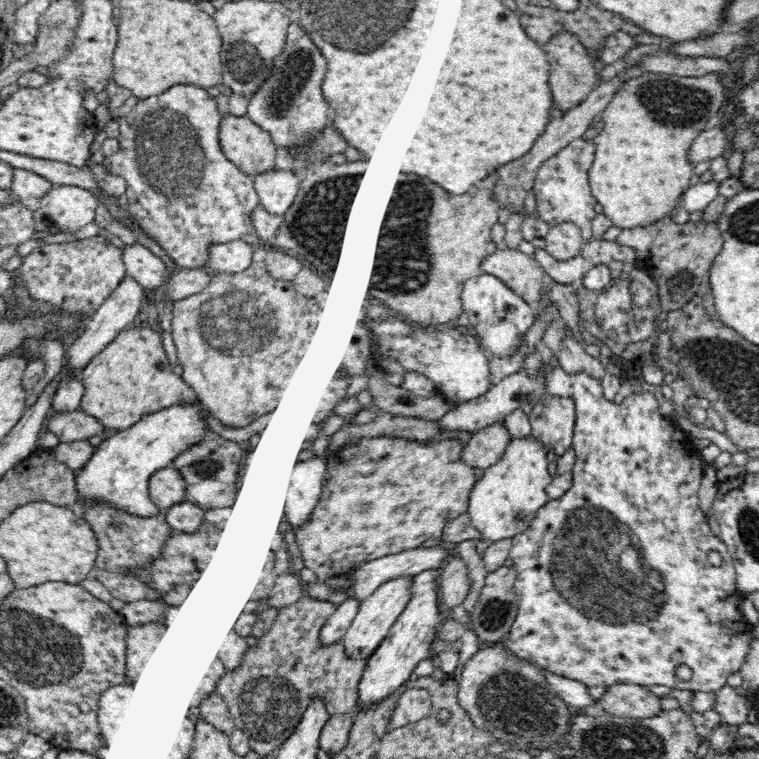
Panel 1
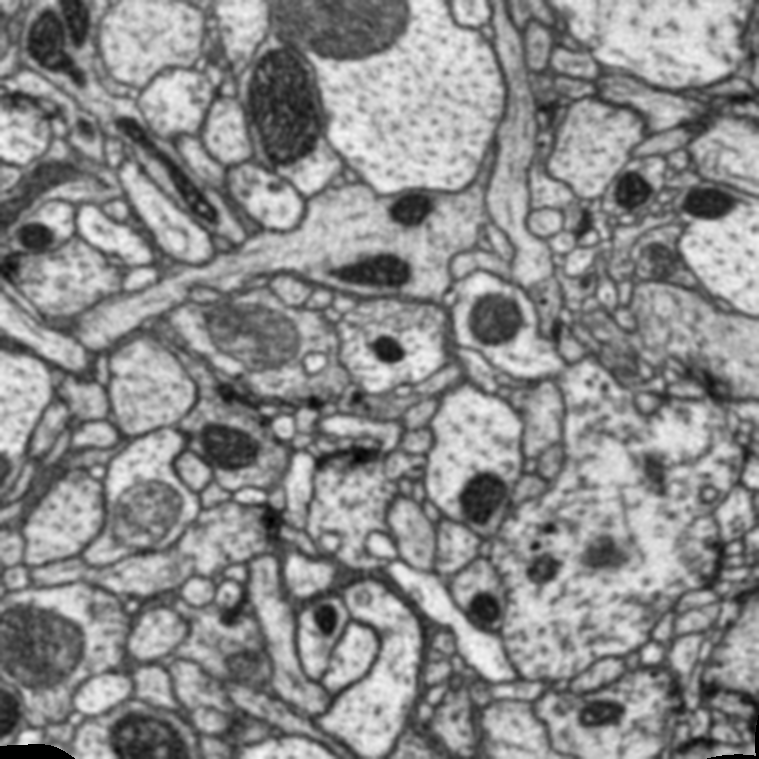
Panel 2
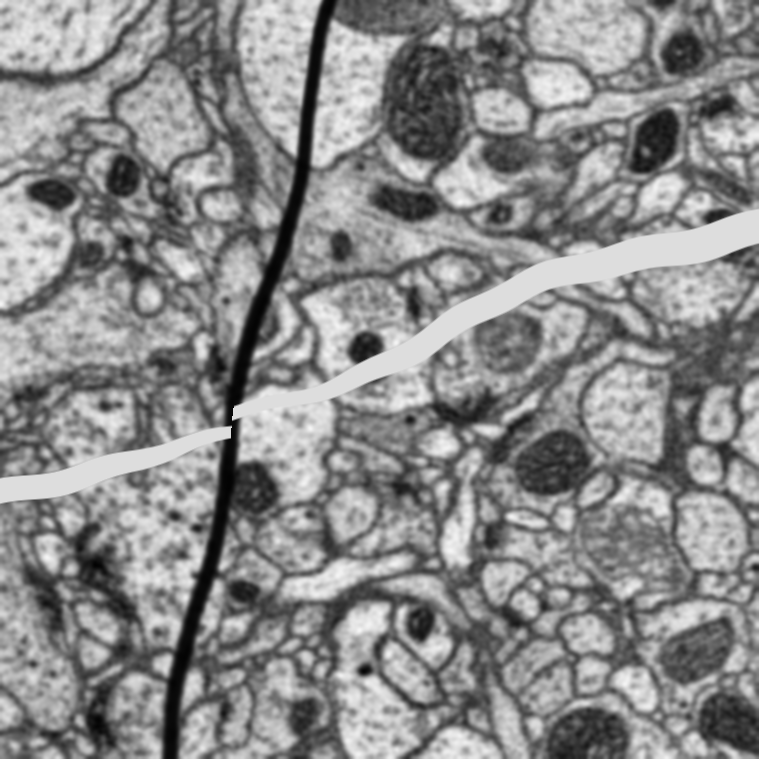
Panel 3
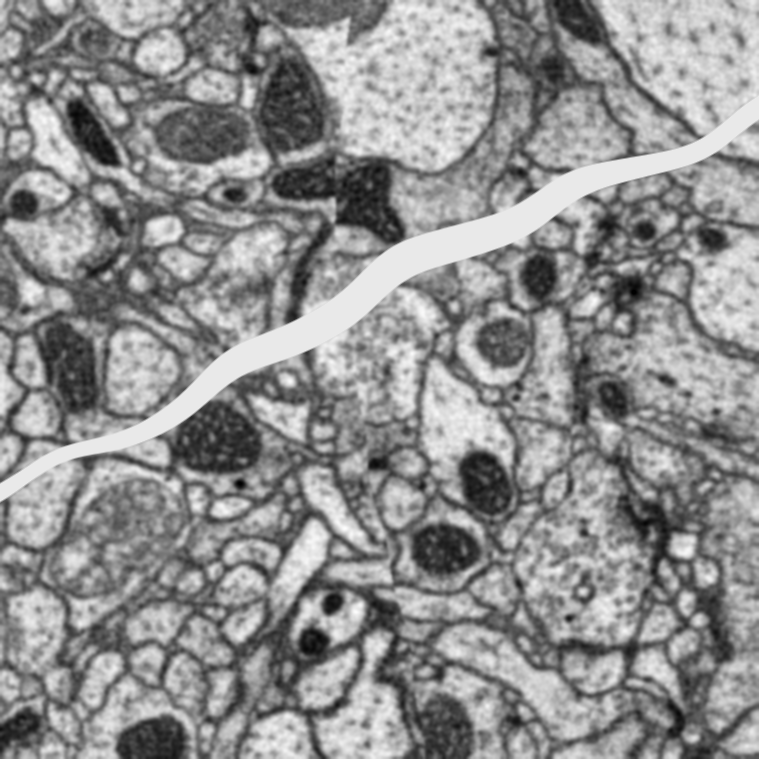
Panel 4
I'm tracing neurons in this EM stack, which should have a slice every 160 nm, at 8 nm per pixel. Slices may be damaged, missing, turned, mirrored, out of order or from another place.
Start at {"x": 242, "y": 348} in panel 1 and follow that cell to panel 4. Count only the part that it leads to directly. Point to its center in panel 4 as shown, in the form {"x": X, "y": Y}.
{"x": 184, "y": 267}

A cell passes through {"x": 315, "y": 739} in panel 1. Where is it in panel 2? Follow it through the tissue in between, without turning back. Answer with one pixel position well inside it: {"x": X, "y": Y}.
{"x": 316, "y": 631}

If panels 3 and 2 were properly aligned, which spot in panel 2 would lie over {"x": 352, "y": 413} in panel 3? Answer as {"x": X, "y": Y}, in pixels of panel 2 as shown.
{"x": 402, "y": 392}

